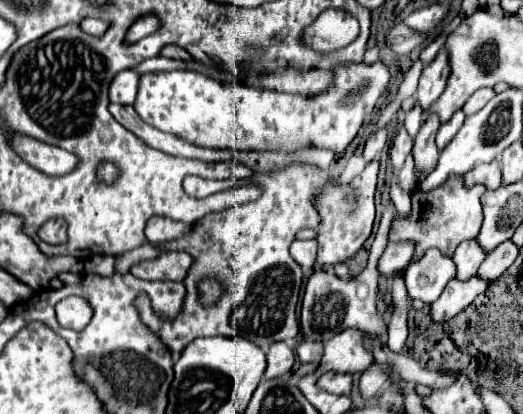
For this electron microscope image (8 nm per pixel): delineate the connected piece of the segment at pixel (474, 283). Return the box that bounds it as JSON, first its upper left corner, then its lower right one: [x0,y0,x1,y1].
[431,277,487,323]

